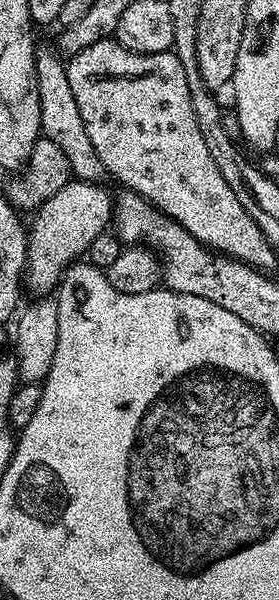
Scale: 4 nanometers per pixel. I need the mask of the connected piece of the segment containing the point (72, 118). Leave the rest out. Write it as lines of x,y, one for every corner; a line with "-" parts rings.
38,46
33,52
35,57
35,73
39,89
39,121
44,138
55,141
69,162
69,173
73,179
101,181
107,172
103,161
95,153
95,145
91,145
91,137
87,137
87,129
83,125
83,116
79,114
79,105
75,102
75,93
71,93
71,81
67,81
67,63
59,54
56,46

